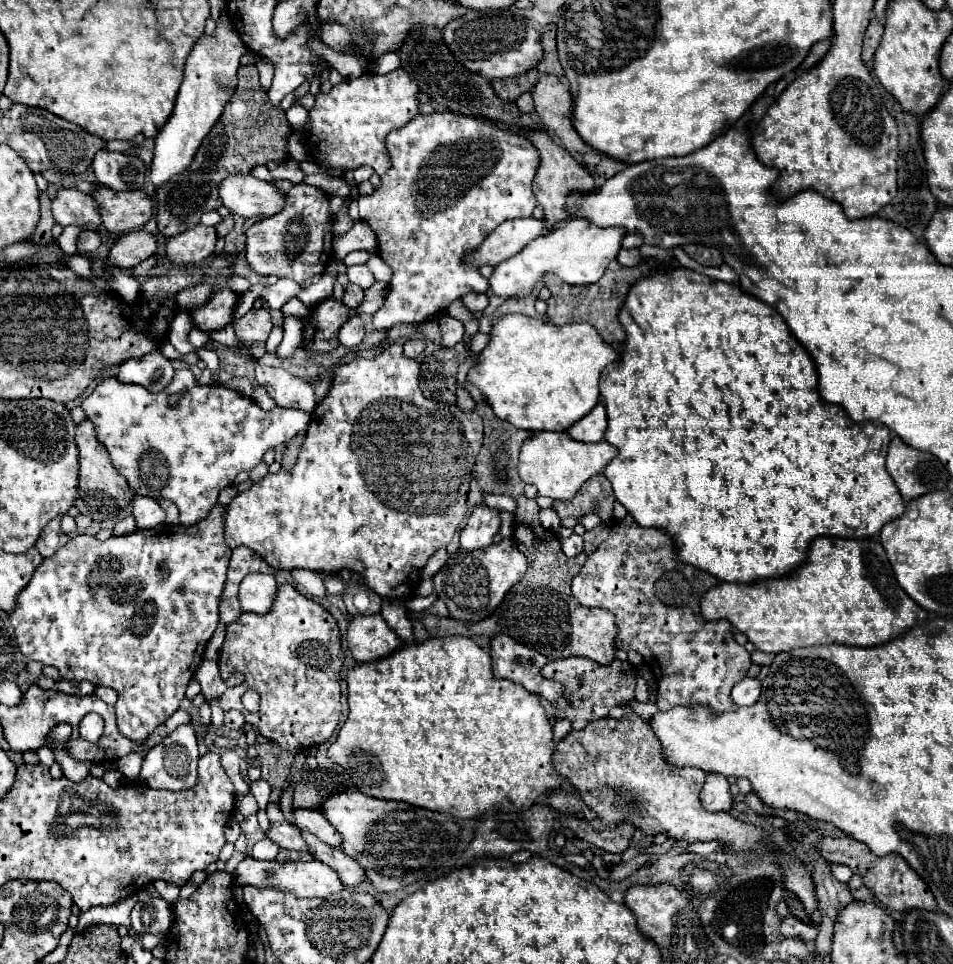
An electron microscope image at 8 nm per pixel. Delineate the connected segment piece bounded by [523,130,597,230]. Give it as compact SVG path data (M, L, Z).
M531 130L531 132L525 132L523 136L527 136L535 144L535 148L539 150L539 154L541 154L539 174L533 180L533 194L537 196L537 202L539 202L539 206L545 212L543 220L553 230L561 220L567 220L567 206L565 206L567 194L571 194L571 190L579 190L579 192L595 190L597 182L595 182L595 178L589 174L589 170L581 162L577 162L565 148L557 146L545 132Z

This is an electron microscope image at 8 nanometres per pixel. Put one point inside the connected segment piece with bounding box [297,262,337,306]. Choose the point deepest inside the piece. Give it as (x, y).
(316, 291)

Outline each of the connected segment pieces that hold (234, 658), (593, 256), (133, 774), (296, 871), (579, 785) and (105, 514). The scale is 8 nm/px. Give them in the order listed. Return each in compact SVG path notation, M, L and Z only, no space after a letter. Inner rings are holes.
M291 584L279 586L277 598L273 602L271 612L259 616L251 612L243 612L237 622L227 626L227 636L223 648L219 652L219 670L221 678L227 680L231 674L239 672L245 676L241 682L241 692L225 692L219 700L223 710L239 710L245 714L247 724L255 726L261 736L275 742L281 750L307 750L319 744L325 744L339 720L341 720L341 668L343 668L343 650L341 650L341 634L335 618L317 602L299 594ZM255 688L261 694L259 712L247 712L241 704L241 696L245 690Z
M583 218L567 220L557 230L539 236L535 242L531 242L527 248L523 248L513 258L501 262L493 268L493 274L489 278L489 286L493 294L503 298L521 298L529 294L535 286L535 282L545 274L557 274L567 284L591 284L597 282L607 264L617 258L621 250L621 240L627 232L621 226L601 228L591 226L591 222L583 222Z
M131 752L127 756L123 756L119 762L117 762L117 770L125 776L125 778L137 778L139 772L141 772L141 756L137 752Z
M245 856L245 860L237 864L235 884L239 884L239 886L251 884L257 888L279 888L283 892L293 892L297 898L329 898L331 894L337 894L339 890L343 890L343 882L337 878L337 872L319 860L277 864L275 860L259 862L251 856Z
M635 712L621 720L599 718L581 730L571 730L555 748L553 764L559 774L569 778L583 802L609 826L621 822L633 824L643 834L665 832L673 840L711 842L717 840L725 850L741 858L745 864L769 858L781 868L783 888L793 892L805 906L807 914L817 910L817 896L807 866L783 852L763 828L737 820L727 812L707 812L701 806L699 792L705 784L705 772L699 768L675 768L663 760L659 740Z
M85 420L83 424L77 426L75 440L79 446L79 464L81 464L81 468L79 468L79 498L77 498L75 506L81 510L81 514L85 514L97 522L109 520L133 502L135 492L129 488L127 480L113 468L111 458L109 458L107 450L103 448L103 444L99 444L95 440L95 428L93 428L91 420Z

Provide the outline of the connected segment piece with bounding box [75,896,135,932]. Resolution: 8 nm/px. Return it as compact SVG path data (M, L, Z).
M129 896L113 906L105 906L105 908L91 908L85 914L79 916L79 924L77 924L77 932L93 926L93 924L129 924L129 912L135 904L135 896Z

